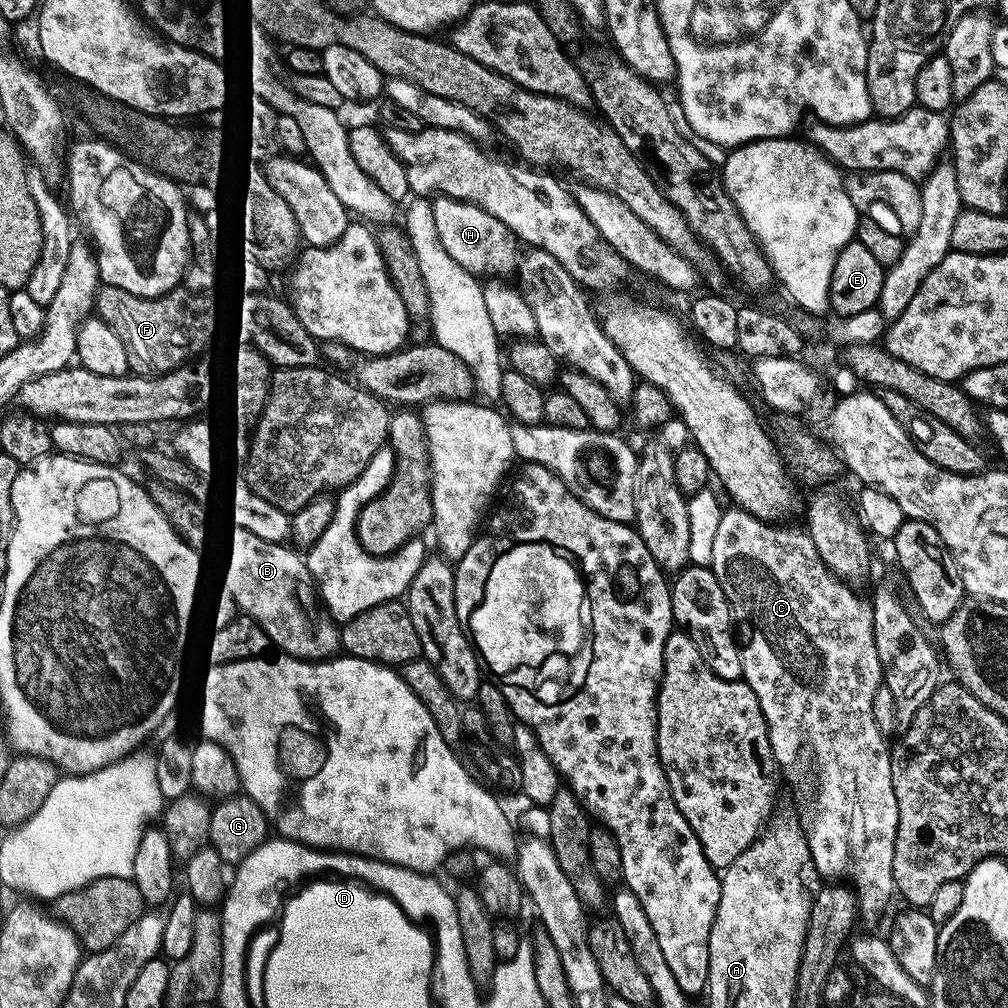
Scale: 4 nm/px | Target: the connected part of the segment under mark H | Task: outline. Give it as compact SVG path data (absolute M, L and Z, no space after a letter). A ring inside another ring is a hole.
M437 195L440 208L433 208L434 222L437 223L438 238L447 254L461 264L465 271L476 278L494 278L517 267L518 240L498 218L477 204L454 200L446 195Z

